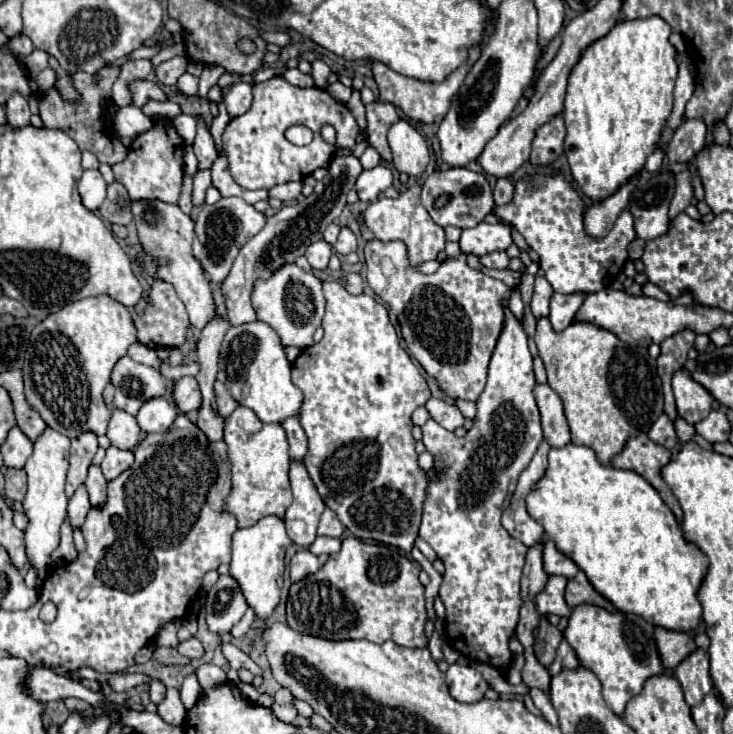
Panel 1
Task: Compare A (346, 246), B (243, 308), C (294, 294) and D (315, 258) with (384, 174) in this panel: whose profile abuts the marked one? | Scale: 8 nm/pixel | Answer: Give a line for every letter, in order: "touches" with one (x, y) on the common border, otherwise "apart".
A: apart
B: touches (356, 179)
C: apart
D: apart

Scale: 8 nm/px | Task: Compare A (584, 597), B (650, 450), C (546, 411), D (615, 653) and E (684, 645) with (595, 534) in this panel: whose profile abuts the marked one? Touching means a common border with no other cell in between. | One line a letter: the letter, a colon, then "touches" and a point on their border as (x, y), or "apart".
A: touches (597, 590)
B: touches (653, 487)
C: touches (561, 446)
D: touches (638, 615)
E: touches (672, 629)

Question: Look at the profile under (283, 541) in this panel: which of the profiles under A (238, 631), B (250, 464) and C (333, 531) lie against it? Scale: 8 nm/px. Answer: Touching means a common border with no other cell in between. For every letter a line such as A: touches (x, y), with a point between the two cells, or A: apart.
A: touches (252, 611)
B: touches (261, 520)
C: apart

